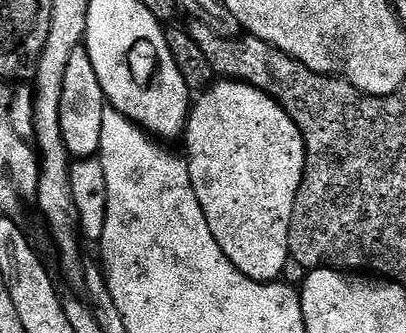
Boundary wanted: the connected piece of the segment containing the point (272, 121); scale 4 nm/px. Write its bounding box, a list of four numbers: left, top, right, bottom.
[183,79,305,281]

